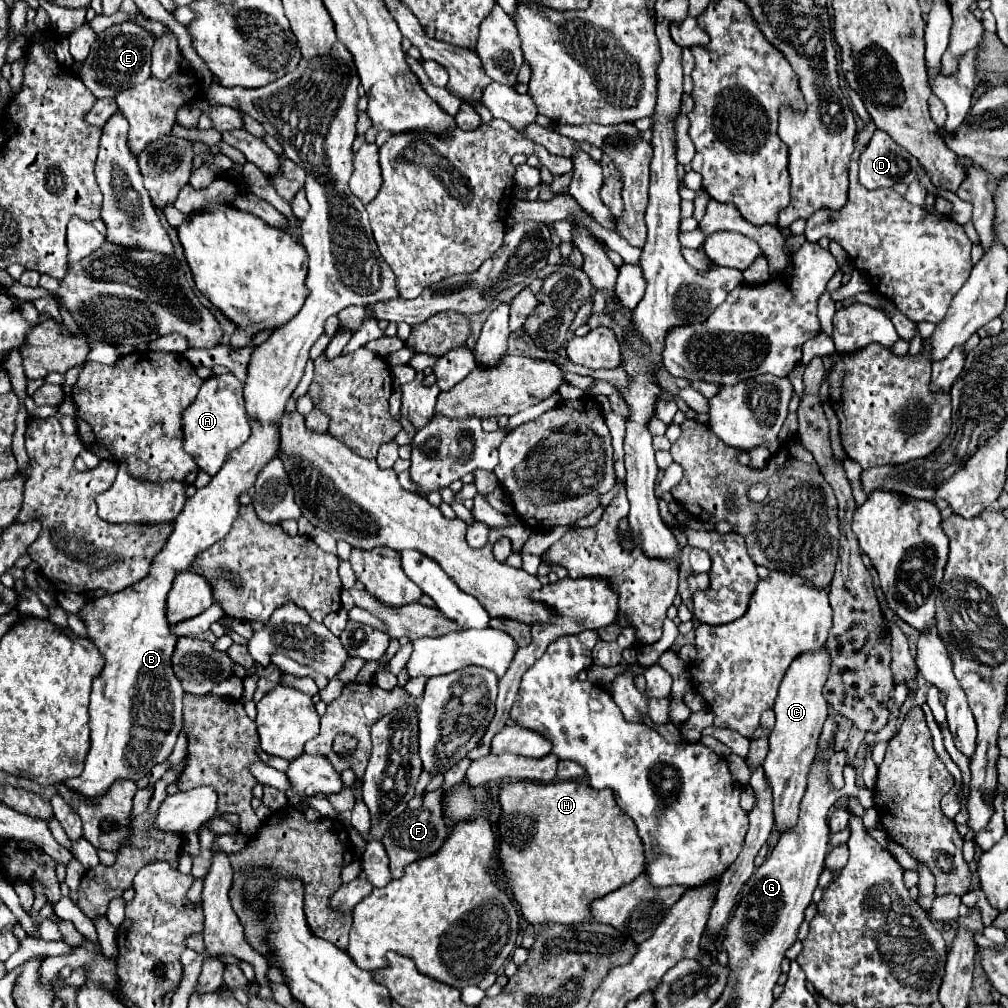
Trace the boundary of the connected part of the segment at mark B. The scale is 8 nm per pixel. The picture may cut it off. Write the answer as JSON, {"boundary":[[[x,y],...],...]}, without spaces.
{"boundary":[[[340,41],[332,47],[332,53],[328,57],[318,57],[312,61],[300,61],[298,67],[292,73],[286,73],[278,81],[258,87],[258,89],[246,89],[246,87],[223,87],[214,79],[206,98],[218,105],[230,105],[234,109],[242,109],[248,115],[252,115],[256,121],[262,123],[268,135],[276,137],[276,141],[282,145],[284,153],[306,171],[306,195],[310,203],[310,213],[302,221],[302,245],[308,251],[308,277],[306,287],[310,291],[304,307],[282,327],[278,327],[268,341],[264,341],[250,359],[248,365],[248,379],[244,383],[244,401],[246,401],[246,415],[252,427],[252,435],[248,441],[234,449],[224,467],[212,477],[212,481],[198,489],[194,497],[190,497],[182,509],[182,513],[174,521],[172,535],[168,537],[162,551],[152,561],[148,577],[140,579],[138,583],[130,585],[128,589],[122,589],[118,593],[106,595],[102,599],[92,599],[82,605],[78,611],[78,617],[84,621],[88,639],[96,645],[100,655],[106,659],[106,665],[102,673],[92,683],[92,695],[90,695],[90,751],[86,757],[84,773],[76,779],[68,779],[68,787],[76,789],[78,793],[86,797],[98,797],[104,795],[106,789],[116,779],[132,779],[138,781],[140,777],[146,777],[150,769],[158,763],[164,763],[168,753],[172,753],[172,745],[176,743],[176,737],[182,729],[182,687],[172,671],[172,653],[178,641],[178,635],[170,629],[166,617],[166,599],[172,589],[174,577],[186,569],[192,567],[192,561],[206,549],[210,549],[216,541],[220,541],[232,527],[238,509],[240,509],[240,495],[246,493],[250,487],[254,487],[258,473],[276,457],[280,449],[280,429],[278,423],[284,417],[284,409],[288,399],[292,397],[296,385],[300,383],[310,347],[318,341],[318,337],[324,333],[324,321],[330,315],[336,315],[338,311],[346,309],[348,305],[370,305],[384,299],[398,297],[394,273],[388,267],[388,263],[382,259],[376,241],[372,237],[372,229],[368,223],[368,213],[362,205],[362,201],[350,191],[348,179],[352,175],[352,141],[356,139],[356,101],[358,101],[358,73],[352,61],[352,55]]]}

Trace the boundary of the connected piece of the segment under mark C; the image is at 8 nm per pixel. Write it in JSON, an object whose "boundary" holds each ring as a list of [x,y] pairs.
{"boundary":[[[826,647],[798,655],[788,667],[778,689],[778,697],[774,705],[776,725],[770,733],[770,751],[762,767],[772,785],[776,827],[780,831],[786,831],[796,823],[798,803],[804,797],[810,765],[816,759],[818,737],[822,733],[824,719],[828,717],[828,701],[824,699],[822,687],[830,673],[830,661],[832,657]]]}

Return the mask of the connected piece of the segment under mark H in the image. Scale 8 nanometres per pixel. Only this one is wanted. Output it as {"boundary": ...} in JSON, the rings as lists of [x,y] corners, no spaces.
{"boundary":[[[516,781],[500,791],[502,817],[500,829],[500,861],[504,865],[506,889],[520,905],[524,919],[532,925],[542,923],[586,923],[592,921],[592,903],[630,883],[644,873],[646,857],[644,843],[638,835],[636,823],[622,813],[610,789],[598,791],[582,781],[554,781],[534,783]]]}

